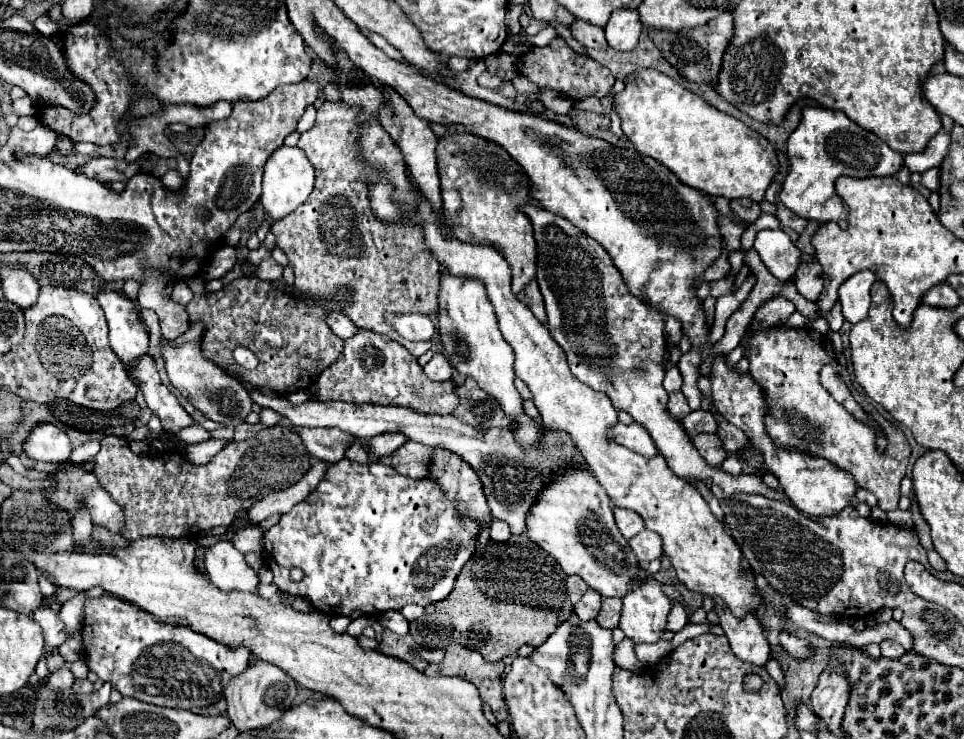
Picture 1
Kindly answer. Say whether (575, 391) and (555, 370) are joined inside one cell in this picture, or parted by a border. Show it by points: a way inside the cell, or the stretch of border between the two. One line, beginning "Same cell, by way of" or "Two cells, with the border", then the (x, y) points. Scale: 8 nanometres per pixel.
Same cell, by way of (565, 378)

